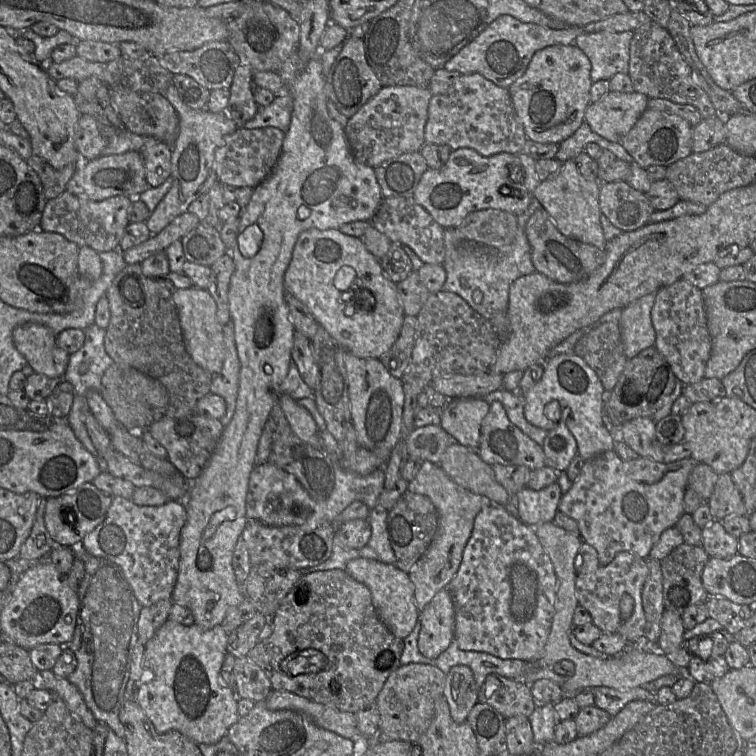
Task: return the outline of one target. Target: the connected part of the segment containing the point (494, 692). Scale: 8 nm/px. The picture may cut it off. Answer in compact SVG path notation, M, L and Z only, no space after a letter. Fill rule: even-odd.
M495 673L479 688L478 700L491 705L505 719L519 715L529 718L536 708L530 685Z

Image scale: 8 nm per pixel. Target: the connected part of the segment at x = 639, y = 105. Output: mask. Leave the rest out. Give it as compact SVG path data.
M610 90L585 111L585 121L603 138L621 143L647 109L649 97L643 93Z

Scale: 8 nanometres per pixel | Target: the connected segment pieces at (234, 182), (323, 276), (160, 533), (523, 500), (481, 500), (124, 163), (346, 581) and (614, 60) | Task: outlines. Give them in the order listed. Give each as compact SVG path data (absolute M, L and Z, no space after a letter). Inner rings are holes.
M275 127L238 128L215 151L214 170L219 182L230 188L255 188L273 172L281 154L285 132Z
M310 228L300 233L285 273L285 286L286 291L292 293L311 311L319 326L323 327L338 345L359 358L380 359L382 355L390 350L400 334L405 314L399 301L396 283L385 275L380 261L367 250L360 238L345 235L339 229L319 230Z
M112 496L105 519L83 538L82 546L91 556L118 568L138 603L142 607L151 606L172 597L179 568L180 533L185 522L182 501L145 506Z
M558 482L539 491L525 487L515 495L517 518L532 528L553 522L561 497Z
M424 461L407 491L427 496L438 513L437 532L423 556L408 573L414 586L414 599L420 612L433 597L445 589L457 573L462 561L463 551L471 536L477 514L486 506L493 504L487 497L475 494L455 483L437 464Z
M139 151L100 156L91 161L76 162L77 170L67 185L67 190L77 196L102 201L114 196L138 198L151 188L147 183L143 155Z
M342 569L313 571L302 575L269 620L273 624L271 635L259 640L246 657L265 672L273 690L290 691L337 710L356 714L376 702L389 675L401 666L403 640L394 636L380 619L369 588ZM309 648L317 649L327 657L328 663L323 670L291 675L282 669L284 658Z
M600 31L577 36L574 45L588 56L593 82L610 80L617 73L628 74L633 33Z

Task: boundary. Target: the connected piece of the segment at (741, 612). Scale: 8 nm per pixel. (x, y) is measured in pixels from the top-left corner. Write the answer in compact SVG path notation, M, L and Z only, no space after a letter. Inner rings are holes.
M709 597L705 602L710 618L720 623L729 634L736 634L752 615L752 607L734 603L723 597Z

